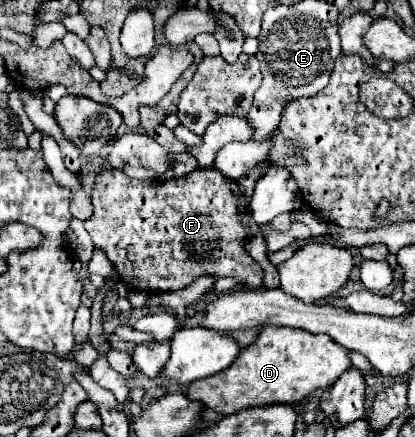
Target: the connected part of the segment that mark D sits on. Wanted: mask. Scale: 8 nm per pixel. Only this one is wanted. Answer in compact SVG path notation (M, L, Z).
M262 327L258 339L242 349L234 365L212 377L190 383L187 397L222 415L264 405L296 405L304 403L318 389L334 385L350 367L350 351L330 341L326 335L312 335L290 327Z

